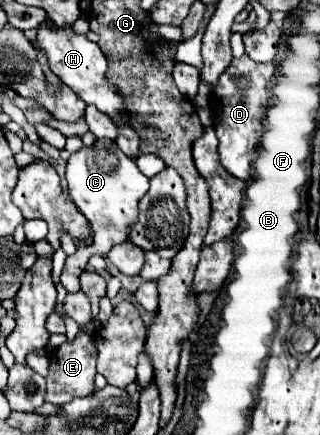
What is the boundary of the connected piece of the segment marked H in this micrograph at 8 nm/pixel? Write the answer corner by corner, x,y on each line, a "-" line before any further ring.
41,25
37,29
39,45
47,51
51,71
65,81
67,87
71,87
87,105
95,105
99,111
109,115
119,127
133,127
133,119
137,117
127,109
125,95
107,79
107,59
97,43
89,41
85,35
73,33
71,27
59,29
59,27
45,27

